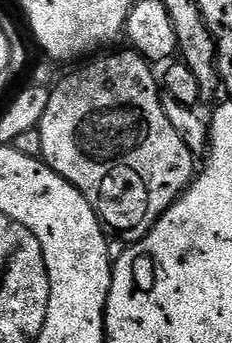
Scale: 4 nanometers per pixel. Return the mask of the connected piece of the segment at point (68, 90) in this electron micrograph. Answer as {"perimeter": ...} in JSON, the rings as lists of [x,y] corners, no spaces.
{"perimeter":[[[135,50],[127,51],[112,52],[109,56],[104,56],[101,60],[96,60],[93,64],[88,64],[85,68],[80,68],[77,72],[70,73],[65,80],[58,81],[56,89],[53,87],[48,93],[46,114],[42,114],[39,130],[42,134],[42,159],[44,163],[53,168],[63,180],[73,184],[81,192],[86,198],[86,202],[90,202],[90,206],[96,212],[101,225],[111,235],[113,232],[118,239],[124,240],[123,242],[135,242],[145,236],[156,225],[158,218],[162,218],[162,214],[166,214],[166,210],[170,205],[192,183],[194,179],[194,168],[192,172],[194,153],[186,146],[186,142],[182,142],[182,138],[178,138],[178,130],[174,130],[174,126],[170,126],[170,118],[166,118],[166,110],[162,110],[162,102],[160,101],[162,88],[158,83],[157,73],[156,76],[152,73],[153,65],[145,60],[139,52]]]}

